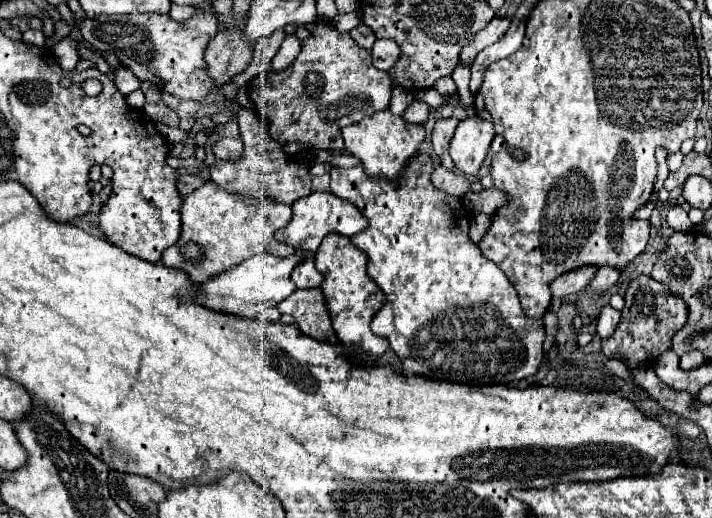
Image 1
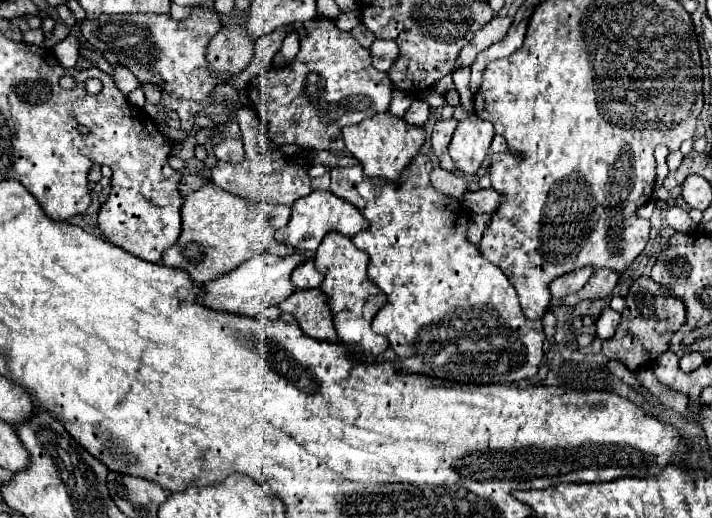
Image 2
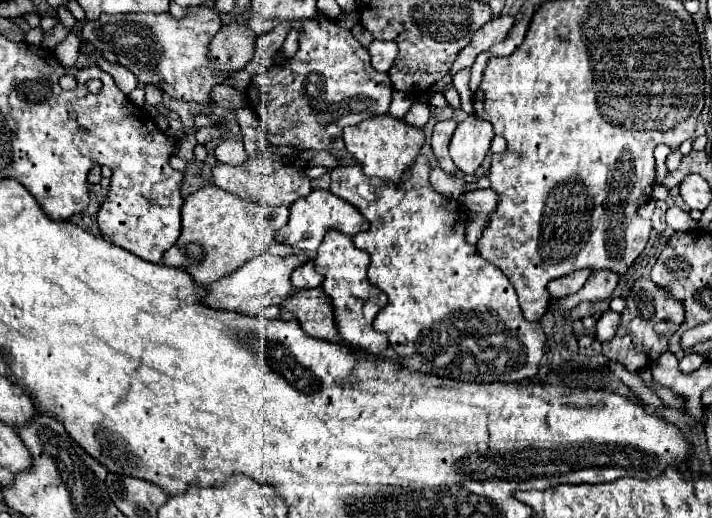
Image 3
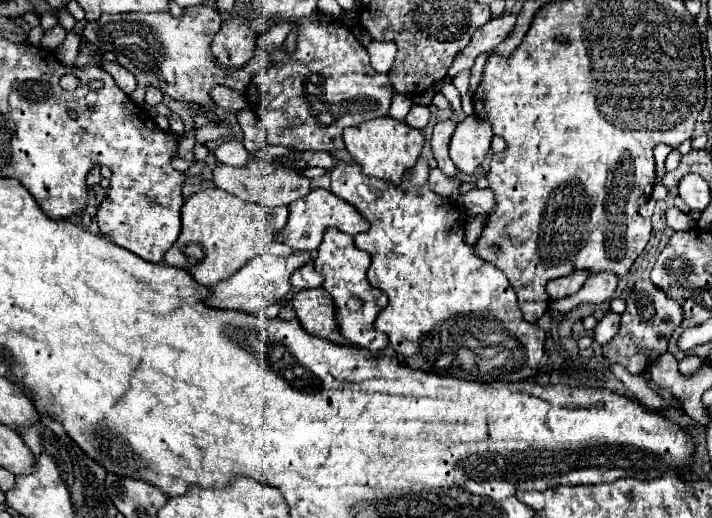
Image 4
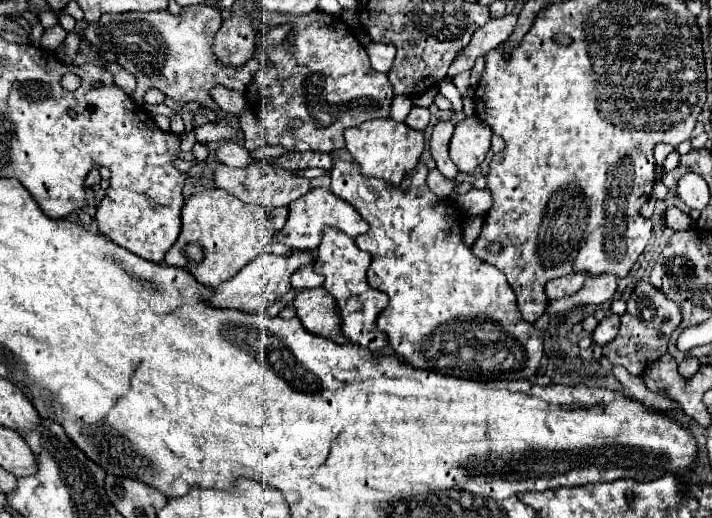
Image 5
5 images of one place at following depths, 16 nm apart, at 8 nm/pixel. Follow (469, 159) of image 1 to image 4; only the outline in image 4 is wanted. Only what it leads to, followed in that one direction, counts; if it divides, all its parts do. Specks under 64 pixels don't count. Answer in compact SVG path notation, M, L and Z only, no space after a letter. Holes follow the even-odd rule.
M474 114L462 120L450 140L450 158L456 168L464 174L474 174L490 150L492 136L492 126L486 120L478 120Z

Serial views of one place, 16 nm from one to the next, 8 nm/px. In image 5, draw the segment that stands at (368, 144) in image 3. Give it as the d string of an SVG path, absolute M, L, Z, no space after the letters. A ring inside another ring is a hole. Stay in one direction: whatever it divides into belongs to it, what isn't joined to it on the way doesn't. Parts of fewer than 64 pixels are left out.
M392 118L368 120L360 126L346 128L344 140L346 140L346 150L360 164L364 176L376 176L394 186L400 184L404 174L416 166L424 148L424 134L420 130L408 128L404 122L396 122Z

